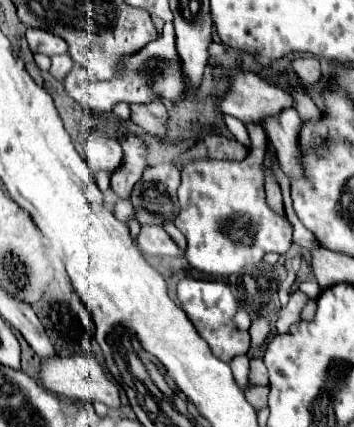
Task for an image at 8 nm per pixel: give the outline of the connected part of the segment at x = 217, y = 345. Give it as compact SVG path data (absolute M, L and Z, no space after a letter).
M185 277L177 285L177 297L179 305L185 311L185 315L191 319L199 335L209 343L215 357L229 363L233 357L243 355L249 351L249 333L237 329L233 317L239 309L237 299L233 297L231 289L221 281L197 281L191 277Z

